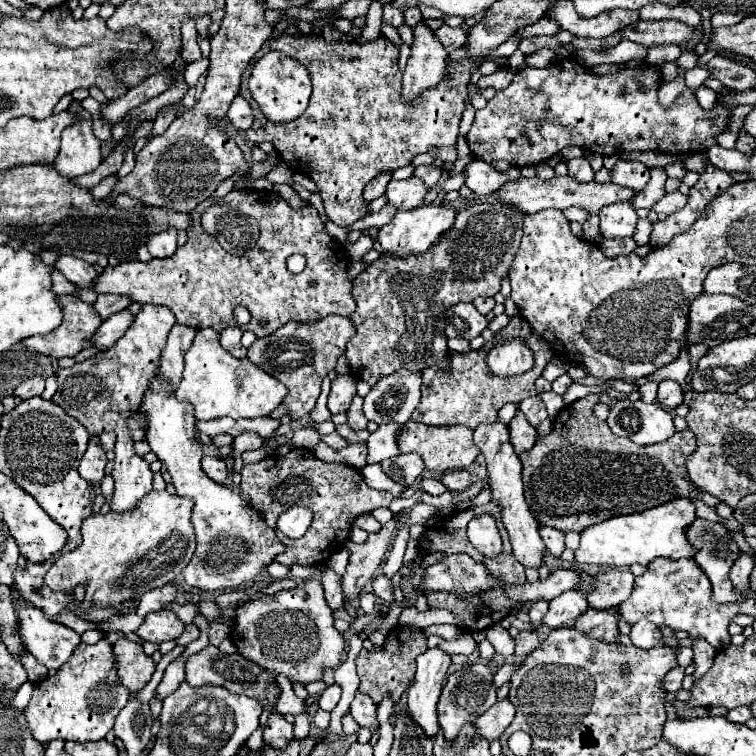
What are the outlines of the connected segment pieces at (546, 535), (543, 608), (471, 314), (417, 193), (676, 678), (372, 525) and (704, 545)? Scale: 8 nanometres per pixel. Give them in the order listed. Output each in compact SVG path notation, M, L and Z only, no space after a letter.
M540 527L540 537L546 545L546 549L554 555L560 557L564 551L564 533L554 529L554 527Z
M536 601L536 603L532 603L530 605L530 621L540 623L542 617L546 615L546 611L548 611L548 601Z
M458 303L446 309L446 335L448 337L478 337L488 327L488 319L476 311L472 303Z
M410 177L406 181L390 181L386 189L386 199L396 209L416 209L422 205L428 187L418 177Z
M674 667L662 681L662 687L666 691L678 691L682 689L682 679L684 679L684 669L682 667Z
M360 515L360 517L354 521L354 525L366 529L368 533L374 533L374 531L380 529L380 523L378 523L374 517L370 517L370 515Z
M696 519L692 525L686 527L686 539L692 547L698 547L696 555L694 555L694 561L696 565L706 573L706 577L710 579L712 583L712 599L716 603L724 603L726 599L734 599L734 601L740 601L734 591L732 591L732 583L728 579L728 571L730 567L734 565L734 561L738 559L740 555L740 549L738 549L738 543L734 541L732 537L732 531L728 527L724 527L722 523L714 523L714 521L706 521L706 519Z

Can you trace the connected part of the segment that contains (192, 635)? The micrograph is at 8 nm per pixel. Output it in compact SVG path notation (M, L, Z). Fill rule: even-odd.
M190 623L190 625L184 625L182 637L180 637L180 639L174 639L174 641L176 641L176 645L188 645L188 643L192 643L194 639L198 639L198 635L200 635L198 627Z

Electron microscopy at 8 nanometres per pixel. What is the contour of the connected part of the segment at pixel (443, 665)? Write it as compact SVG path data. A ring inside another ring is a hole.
M440 647L428 649L418 655L418 671L414 677L414 685L408 689L408 711L414 721L434 737L438 733L438 717L436 703L442 691L442 683L448 675L448 667L452 665L450 653Z

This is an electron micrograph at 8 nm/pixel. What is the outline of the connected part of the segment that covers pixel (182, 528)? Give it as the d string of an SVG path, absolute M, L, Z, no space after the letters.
M152 491L132 513L96 513L90 515L80 531L82 545L60 555L44 575L52 591L72 595L78 585L86 587L82 601L72 601L68 611L88 617L96 607L110 609L126 599L142 597L146 591L172 583L194 555L196 539L190 523L192 499L170 495L168 491Z

